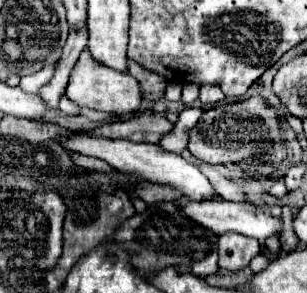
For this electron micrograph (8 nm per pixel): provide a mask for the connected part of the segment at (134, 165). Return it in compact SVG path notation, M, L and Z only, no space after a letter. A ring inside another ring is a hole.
M77 136L71 140L63 140L63 146L67 146L73 152L85 154L85 156L95 156L111 164L113 168L121 170L123 174L137 176L155 184L171 186L175 192L179 192L185 200L189 202L203 202L203 200L217 200L221 198L213 184L207 180L207 176L189 160L185 160L181 154L167 152L161 146L155 144L135 144L129 140L107 140L107 138L91 138L91 136Z

